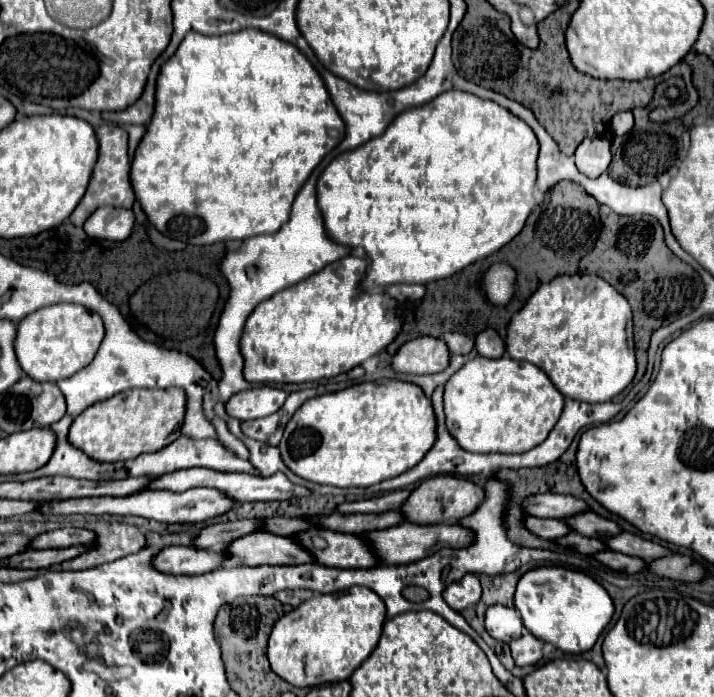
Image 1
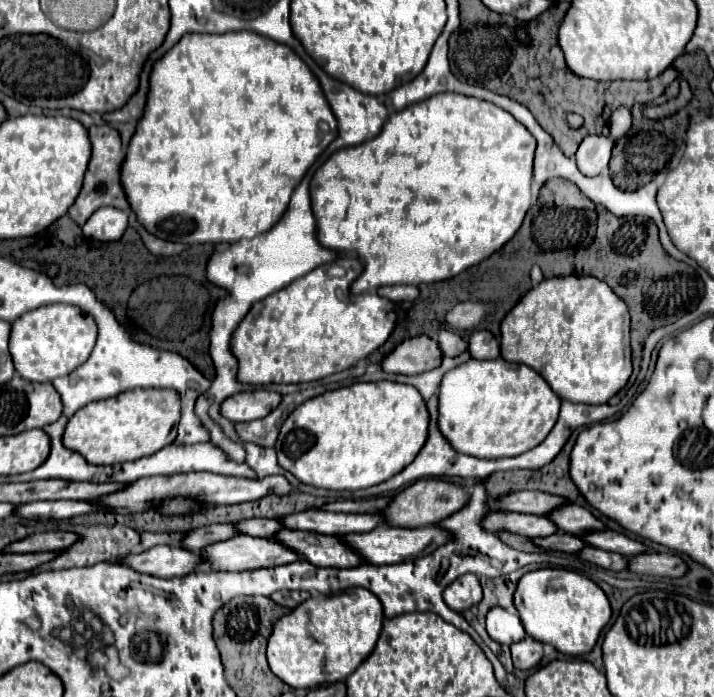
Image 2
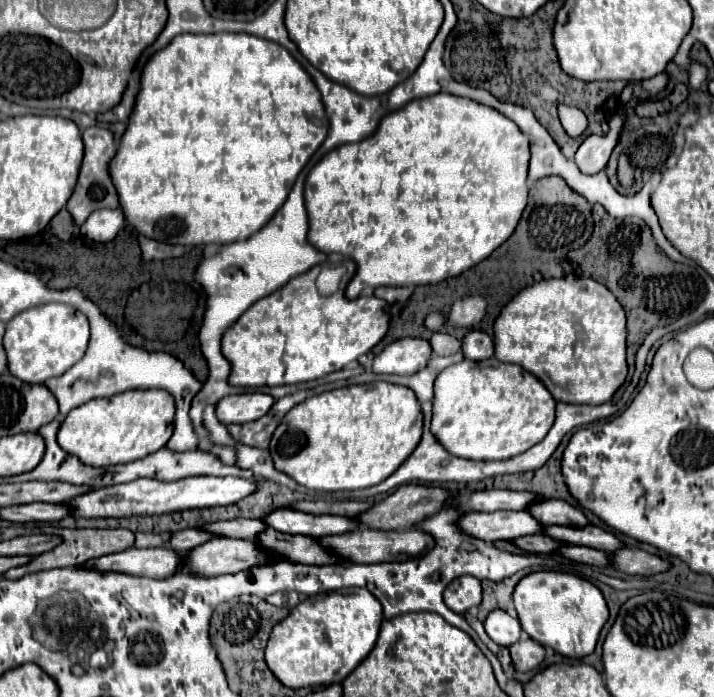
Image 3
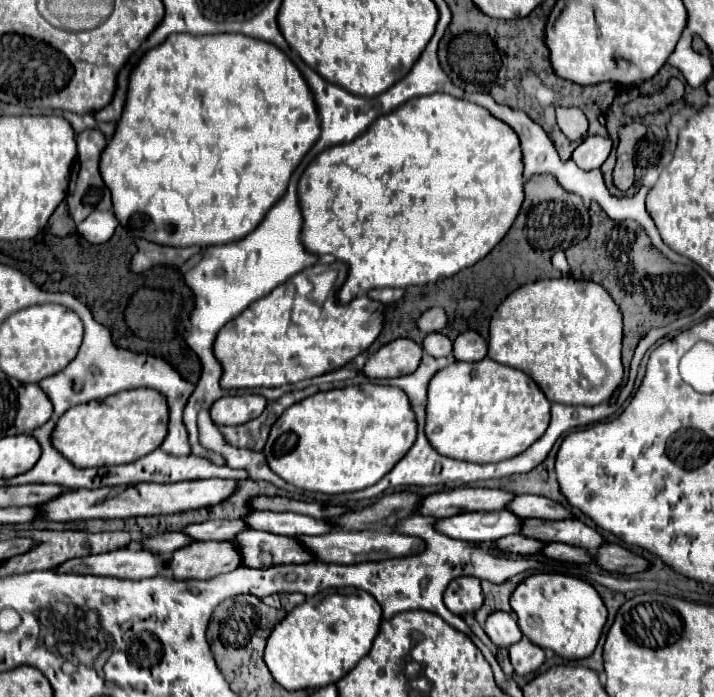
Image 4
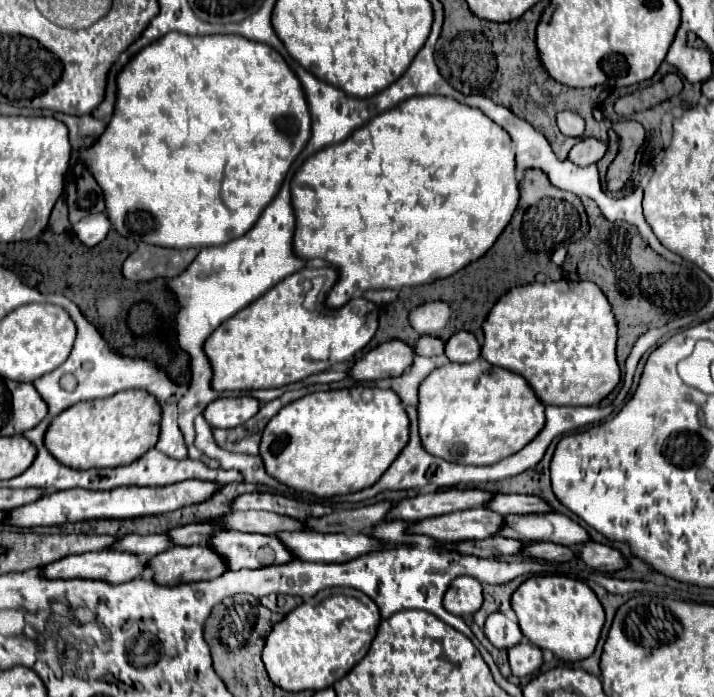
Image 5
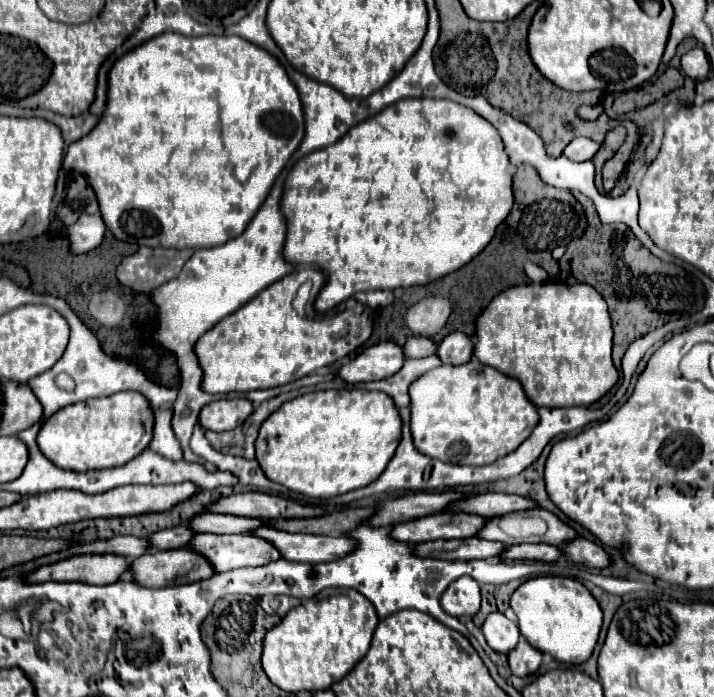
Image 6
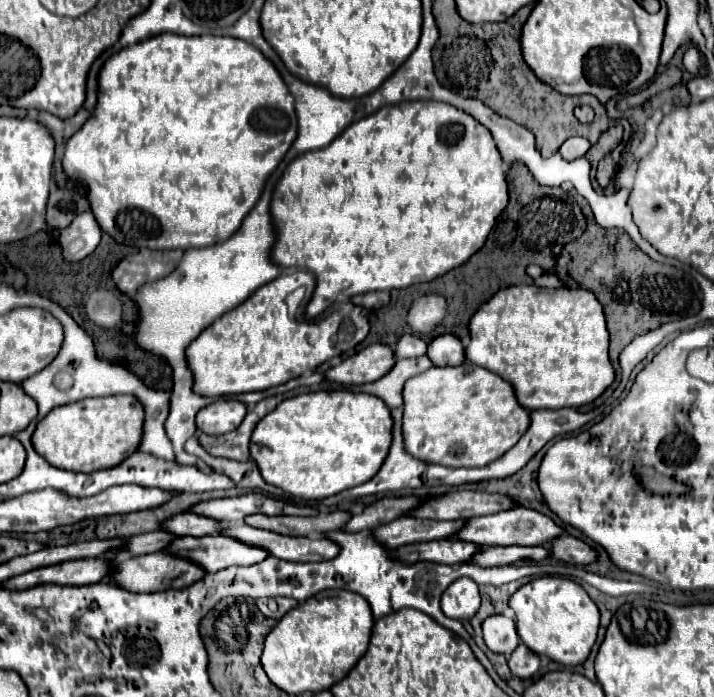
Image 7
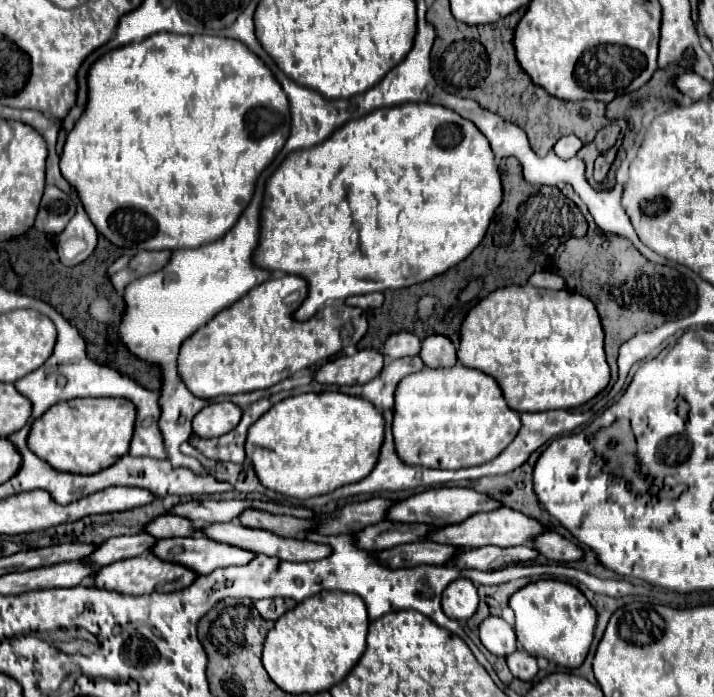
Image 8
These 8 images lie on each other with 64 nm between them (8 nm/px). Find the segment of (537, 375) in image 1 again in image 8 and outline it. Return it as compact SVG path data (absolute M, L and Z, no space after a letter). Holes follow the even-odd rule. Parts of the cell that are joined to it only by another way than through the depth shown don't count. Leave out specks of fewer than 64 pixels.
M456 364L452 368L424 368L414 372L396 388L394 404L394 440L396 452L406 464L416 464L424 468L470 468L494 460L520 432L520 412L512 410L504 398L500 384L482 370Z

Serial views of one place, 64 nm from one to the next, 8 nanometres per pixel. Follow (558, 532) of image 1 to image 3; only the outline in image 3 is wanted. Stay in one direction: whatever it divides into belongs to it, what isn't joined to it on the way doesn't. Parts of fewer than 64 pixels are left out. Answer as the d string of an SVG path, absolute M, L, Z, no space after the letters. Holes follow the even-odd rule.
M470 512L460 520L460 528L492 542L544 532L544 524L528 512Z

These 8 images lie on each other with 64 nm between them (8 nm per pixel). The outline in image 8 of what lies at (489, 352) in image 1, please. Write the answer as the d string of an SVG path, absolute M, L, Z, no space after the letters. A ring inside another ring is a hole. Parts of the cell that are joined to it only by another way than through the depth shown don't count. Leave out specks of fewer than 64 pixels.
M428 336L422 342L420 356L426 366L430 368L440 368L440 366L454 366L458 362L456 358L456 346L448 336Z

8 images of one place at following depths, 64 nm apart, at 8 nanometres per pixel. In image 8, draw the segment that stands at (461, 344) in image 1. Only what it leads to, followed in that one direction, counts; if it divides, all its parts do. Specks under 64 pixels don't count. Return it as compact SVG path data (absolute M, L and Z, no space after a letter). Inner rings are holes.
M400 332L386 340L384 356L390 360L404 358L404 356L418 356L418 354L420 354L420 340L410 332Z

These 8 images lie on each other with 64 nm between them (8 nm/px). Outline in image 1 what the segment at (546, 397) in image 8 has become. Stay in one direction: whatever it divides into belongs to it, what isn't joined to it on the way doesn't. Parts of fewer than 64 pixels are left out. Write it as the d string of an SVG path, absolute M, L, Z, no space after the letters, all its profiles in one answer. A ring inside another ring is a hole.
M574 274L574 276L556 276L552 282L548 284L542 284L524 304L524 308L510 320L508 324L508 338L506 338L506 352L510 358L514 360L526 360L538 368L542 368L548 378L554 382L554 386L564 394L564 398L572 398L572 400L582 400L582 402L608 402L612 400L616 394L620 394L630 382L632 378L636 376L636 354L634 349L634 338L633 338L633 313L628 304L628 300L616 290L612 288L604 278L600 276L590 276L590 274Z

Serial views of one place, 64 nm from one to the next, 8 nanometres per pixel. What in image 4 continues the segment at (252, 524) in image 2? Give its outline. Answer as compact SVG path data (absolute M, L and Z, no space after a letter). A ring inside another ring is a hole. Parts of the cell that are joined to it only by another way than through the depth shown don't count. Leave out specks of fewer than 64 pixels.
M208 520L202 524L190 524L184 532L196 542L204 540L234 540L240 532L248 530L244 520Z

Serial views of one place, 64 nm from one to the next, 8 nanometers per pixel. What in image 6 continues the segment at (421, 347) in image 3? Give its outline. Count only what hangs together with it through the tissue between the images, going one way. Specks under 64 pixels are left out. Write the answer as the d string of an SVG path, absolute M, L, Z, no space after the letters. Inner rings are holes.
M382 342L366 348L352 362L344 364L338 376L344 382L358 384L394 376L404 366L404 350L396 342Z

